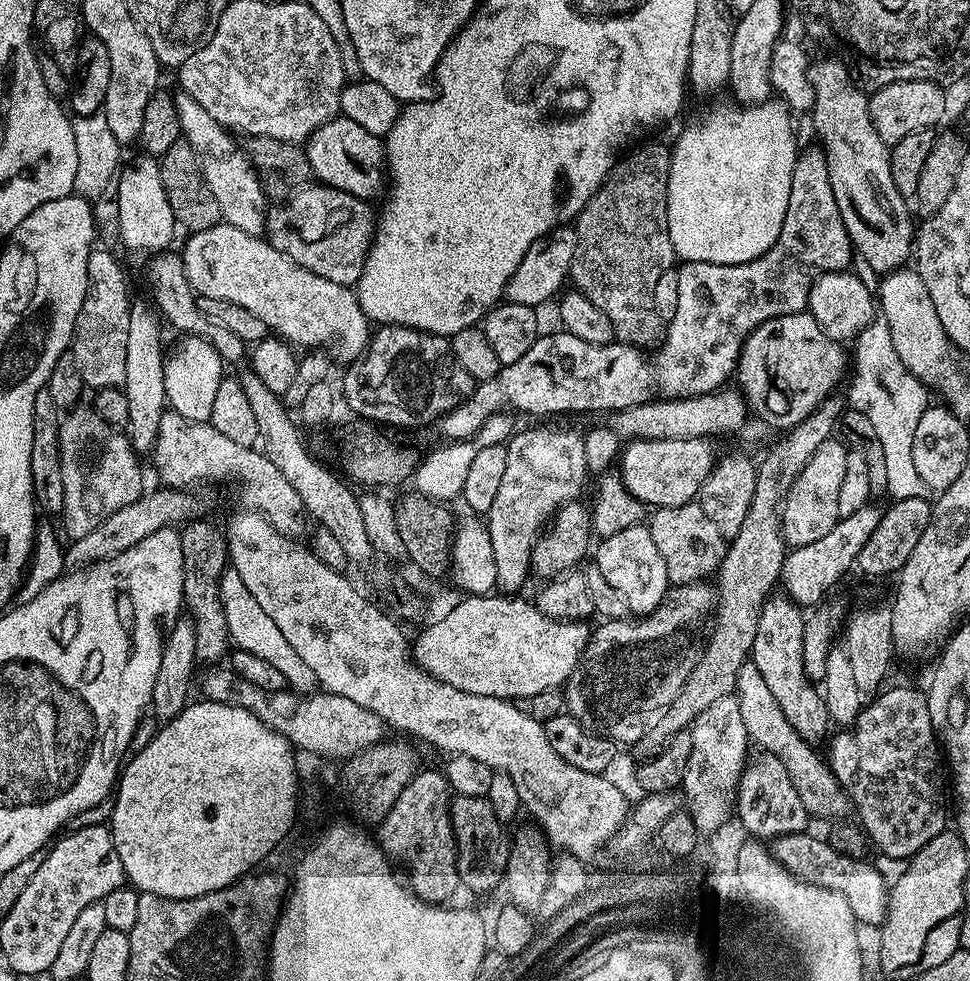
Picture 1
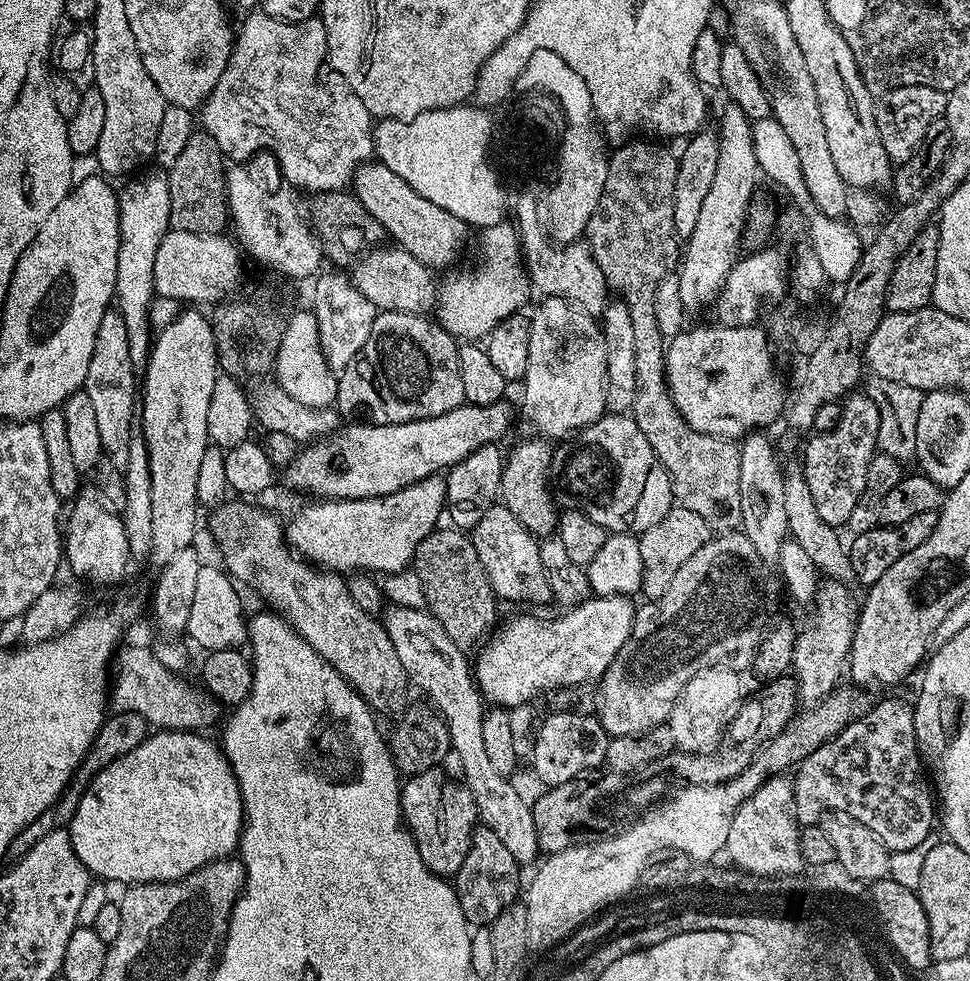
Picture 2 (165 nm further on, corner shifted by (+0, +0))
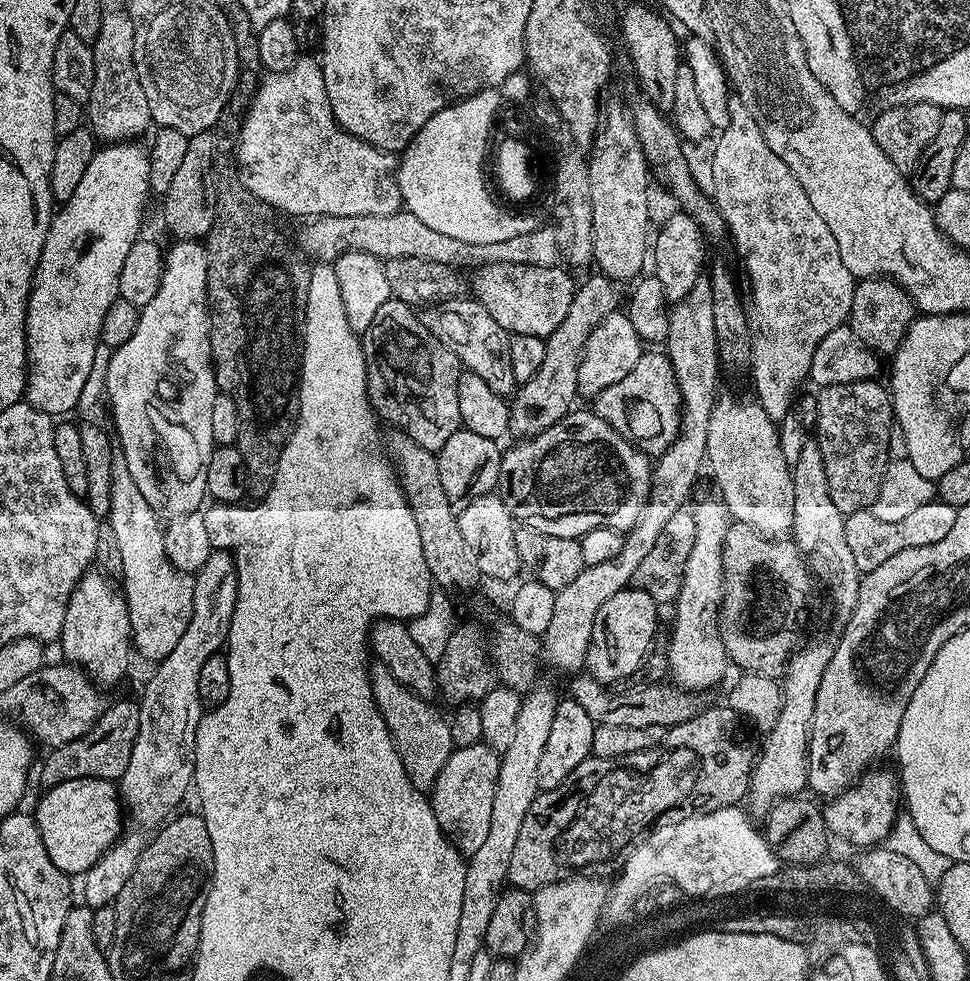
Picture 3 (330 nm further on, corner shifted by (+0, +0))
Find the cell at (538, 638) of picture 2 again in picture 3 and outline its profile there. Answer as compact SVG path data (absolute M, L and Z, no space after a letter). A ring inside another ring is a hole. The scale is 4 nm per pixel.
M629 586L623 588L594 618L594 634L590 638L590 650L586 665L587 675L601 682L616 682L632 676L640 668L644 655L652 648L652 639L656 636L656 611L658 605L650 594L641 588Z

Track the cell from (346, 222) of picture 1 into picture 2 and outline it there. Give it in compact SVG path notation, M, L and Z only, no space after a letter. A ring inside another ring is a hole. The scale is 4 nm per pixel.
M377 246L371 249L352 270L353 272L350 272L352 284L379 311L428 314L436 307L438 280L437 277L432 277L435 276L433 269L418 262L418 258L409 256L406 250L395 246ZM407 268L408 284L400 284L400 279L403 278Z

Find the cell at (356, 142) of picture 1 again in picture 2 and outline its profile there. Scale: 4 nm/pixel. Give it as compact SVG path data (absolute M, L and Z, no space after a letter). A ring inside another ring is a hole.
M369 162L363 165L352 178L351 191L366 206L378 223L383 226L385 233L394 239L395 247L406 250L409 256L418 258L427 268L439 270L448 268L460 256L464 248L464 232L466 226L454 214L442 210L442 206L434 206L434 202L422 198L410 182L405 182L394 174L394 170L379 162Z

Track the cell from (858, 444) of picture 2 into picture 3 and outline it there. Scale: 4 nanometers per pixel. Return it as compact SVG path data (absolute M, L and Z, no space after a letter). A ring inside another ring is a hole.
M875 379L859 380L858 382L850 382L849 384L821 388L818 392L818 418L814 427L814 439L816 439L818 446L822 450L822 462L826 466L826 482L830 482L830 498L834 498L834 506L838 506L838 510L845 514L850 512L863 512L871 509L873 502L878 498L878 486L882 486L882 474L886 470L889 462L888 447L890 446L891 434L894 431L892 397L889 389L885 385L883 388L882 385L876 383L877 381Z

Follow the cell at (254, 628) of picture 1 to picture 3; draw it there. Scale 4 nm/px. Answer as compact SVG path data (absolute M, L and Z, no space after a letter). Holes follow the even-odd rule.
M123 454L112 458L110 510L106 523L114 530L114 542L118 542L122 557L122 591L128 603L135 651L153 662L162 661L178 646L178 638L186 634L194 606L194 579L189 573L180 572L170 558L166 558L161 517L138 491L134 478L130 478L130 466L126 466Z

